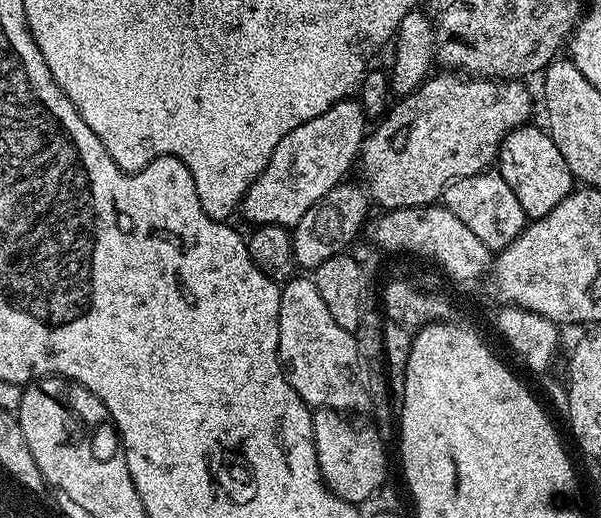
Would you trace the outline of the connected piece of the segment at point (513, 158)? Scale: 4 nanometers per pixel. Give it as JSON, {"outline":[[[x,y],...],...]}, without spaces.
{"outline":[[[518,126],[510,129],[497,149],[498,175],[517,194],[524,213],[531,218],[543,218],[547,212],[573,191],[573,177],[561,151],[544,129]]]}

